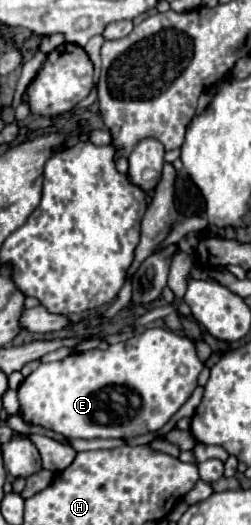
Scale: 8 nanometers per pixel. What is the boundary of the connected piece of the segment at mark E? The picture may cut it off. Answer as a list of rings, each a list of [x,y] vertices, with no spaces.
[[[150,328],[126,342],[110,344],[106,350],[88,350],[72,354],[58,362],[42,362],[18,388],[22,418],[54,430],[66,438],[134,438],[160,430],[180,410],[198,386],[198,374],[204,364],[196,356],[194,344],[180,334],[164,328]]]

